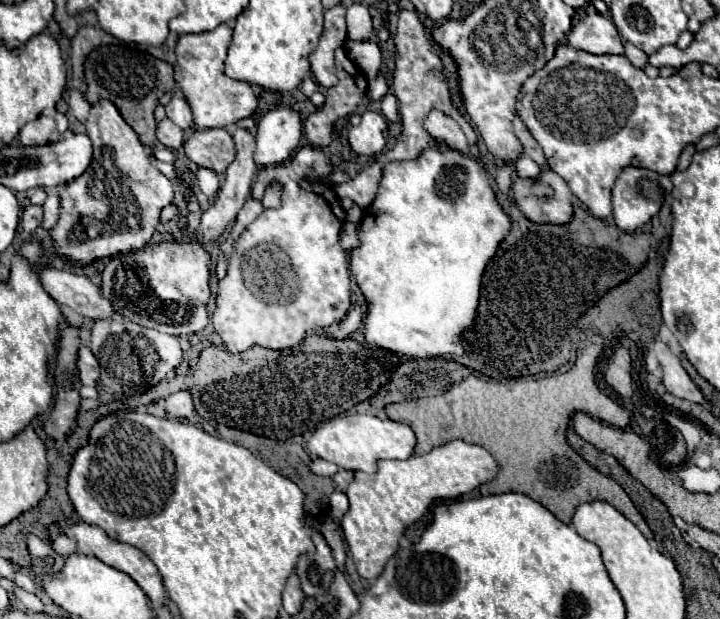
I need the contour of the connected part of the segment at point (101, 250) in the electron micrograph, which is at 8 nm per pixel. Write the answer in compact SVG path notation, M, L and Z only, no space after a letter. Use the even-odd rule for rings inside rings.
M100 100L98 104L94 104L90 108L90 116L84 126L86 126L86 134L90 136L94 144L94 156L90 162L92 176L74 178L72 182L64 186L64 190L60 192L62 214L58 224L52 228L52 236L56 242L54 250L82 266L90 264L96 258L114 256L120 252L134 252L144 248L152 240L158 228L158 216L162 208L166 204L172 204L172 196L174 196L172 182L150 164L138 134L124 122L118 108L110 100Z

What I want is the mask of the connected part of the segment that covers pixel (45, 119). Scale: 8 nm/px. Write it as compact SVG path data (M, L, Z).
M38 116L38 120L28 122L20 134L18 140L22 146L42 146L42 144L50 144L50 142L58 142L60 140L60 132L56 128L56 122L52 116Z

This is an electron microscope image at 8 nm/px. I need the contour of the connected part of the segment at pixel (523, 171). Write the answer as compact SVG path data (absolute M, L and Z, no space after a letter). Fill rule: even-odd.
M526 154L518 156L518 160L514 162L514 168L520 178L536 178L540 174L540 166L532 158L528 158Z

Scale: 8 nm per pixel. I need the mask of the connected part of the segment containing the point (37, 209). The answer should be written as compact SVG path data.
M26 206L22 212L22 228L24 232L32 234L40 224L42 224L42 206Z

